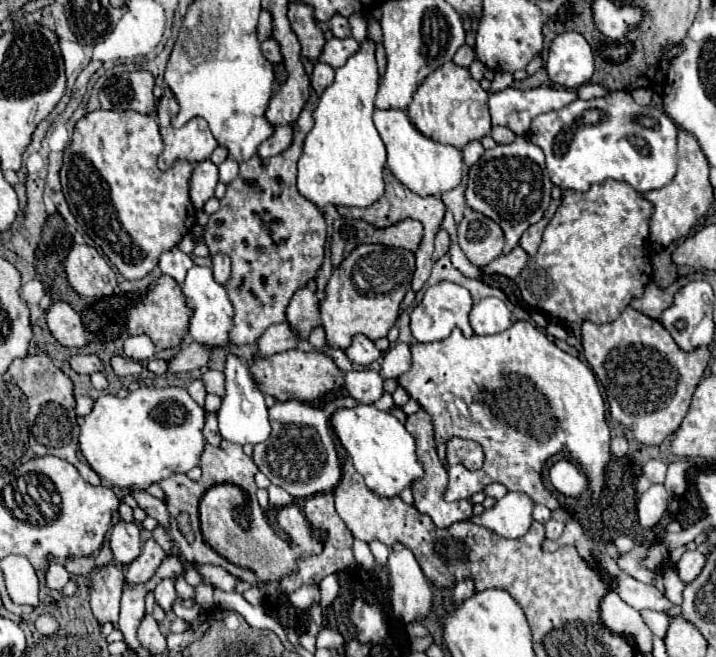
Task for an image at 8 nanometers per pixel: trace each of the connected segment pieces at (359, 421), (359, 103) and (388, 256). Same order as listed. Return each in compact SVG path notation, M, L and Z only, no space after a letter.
M356 405L354 409L342 409L340 413L332 415L332 427L352 457L356 471L364 477L366 487L374 495L382 499L398 497L404 489L410 489L414 481L424 477L412 433L406 431L404 423L400 423L388 411L380 411L374 405Z
M366 39L360 45L360 51L352 55L346 65L336 69L334 83L326 87L320 95L318 105L314 109L314 127L304 141L302 155L298 159L298 191L302 197L312 201L316 207L324 209L326 205L334 207L368 207L384 193L382 171L386 165L386 149L384 143L372 123L374 113L374 97L378 93L378 67L374 59L374 41Z
M360 245L342 261L326 285L326 297L320 301L320 319L326 333L326 345L348 349L354 335L366 335L376 341L386 337L398 319L400 303L410 287L414 273L414 253L384 245Z

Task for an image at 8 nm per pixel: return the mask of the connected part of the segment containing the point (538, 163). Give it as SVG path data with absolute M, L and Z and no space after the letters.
M516 137L510 145L496 145L486 151L474 167L470 167L466 201L474 211L484 213L502 227L506 237L504 253L510 253L518 245L522 233L544 217L552 189L552 181L544 173L544 153L528 137Z

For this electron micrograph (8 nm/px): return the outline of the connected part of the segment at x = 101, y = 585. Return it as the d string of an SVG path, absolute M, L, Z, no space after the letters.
M106 565L94 573L90 607L100 625L118 621L122 583L124 583L124 569L120 565Z

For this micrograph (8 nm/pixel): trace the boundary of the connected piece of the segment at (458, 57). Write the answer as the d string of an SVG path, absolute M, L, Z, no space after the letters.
M462 45L460 49L458 49L458 53L454 55L454 59L452 59L456 65L460 65L460 67L470 67L470 63L474 61L474 51L468 47L468 45Z

